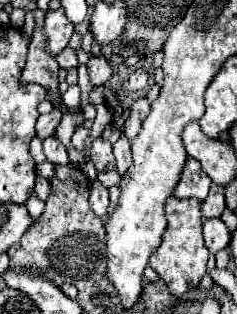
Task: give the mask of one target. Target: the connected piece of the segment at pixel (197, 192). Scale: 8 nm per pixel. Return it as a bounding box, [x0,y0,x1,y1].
[174,158,210,200]

